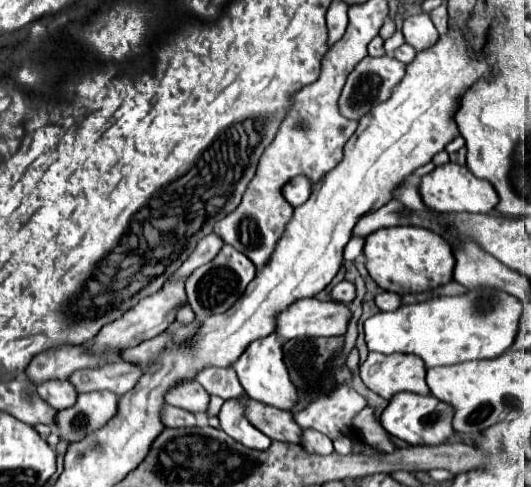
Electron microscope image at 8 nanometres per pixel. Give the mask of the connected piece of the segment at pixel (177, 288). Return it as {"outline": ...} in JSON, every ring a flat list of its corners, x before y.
{"outline":[[171,279,155,295,149,295,147,299,141,299,135,307,131,307,131,311,125,311,121,315,121,319,117,319,115,323,109,323,107,327,103,327,103,331,99,331,99,335,95,335,95,343,91,345,91,349,95,353,101,353,107,347,127,349,127,347,139,345,141,341,151,339,151,337,163,333,175,321,177,309,183,303,185,303,185,279]]}

